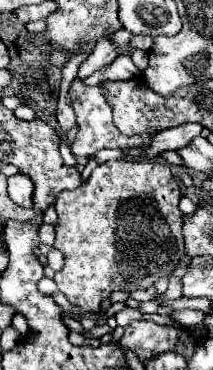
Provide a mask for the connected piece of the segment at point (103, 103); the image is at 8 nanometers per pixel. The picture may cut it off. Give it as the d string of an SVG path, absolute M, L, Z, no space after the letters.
M75 78L71 82L69 88L69 100L71 106L77 114L77 124L79 124L79 132L75 142L71 144L71 152L73 156L93 156L97 150L103 148L119 148L119 150L133 150L133 148L145 148L147 144L151 144L151 138L155 134L139 134L139 136L123 136L119 134L117 126L111 120L111 106L103 94L103 84L95 84L95 86L87 86L81 78Z

